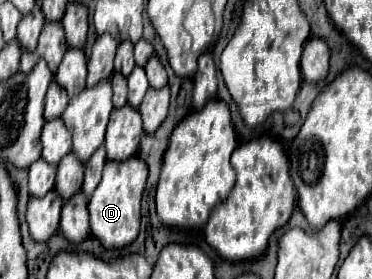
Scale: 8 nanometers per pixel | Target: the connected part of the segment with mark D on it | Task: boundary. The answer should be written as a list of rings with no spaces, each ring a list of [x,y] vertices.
[[[131,157],[127,161],[107,161],[107,165],[103,167],[103,179],[89,199],[91,233],[103,243],[103,247],[121,249],[137,239],[145,181],[147,181],[147,165],[139,157]]]

